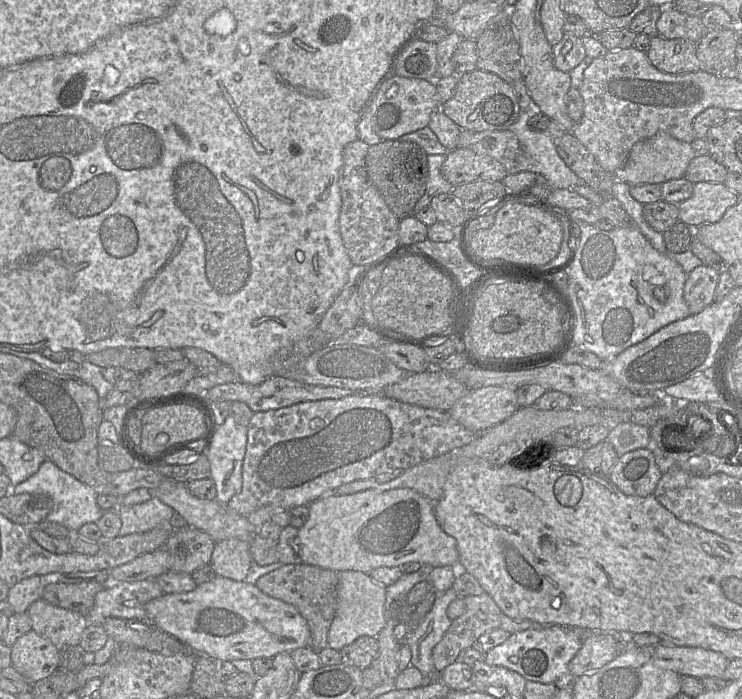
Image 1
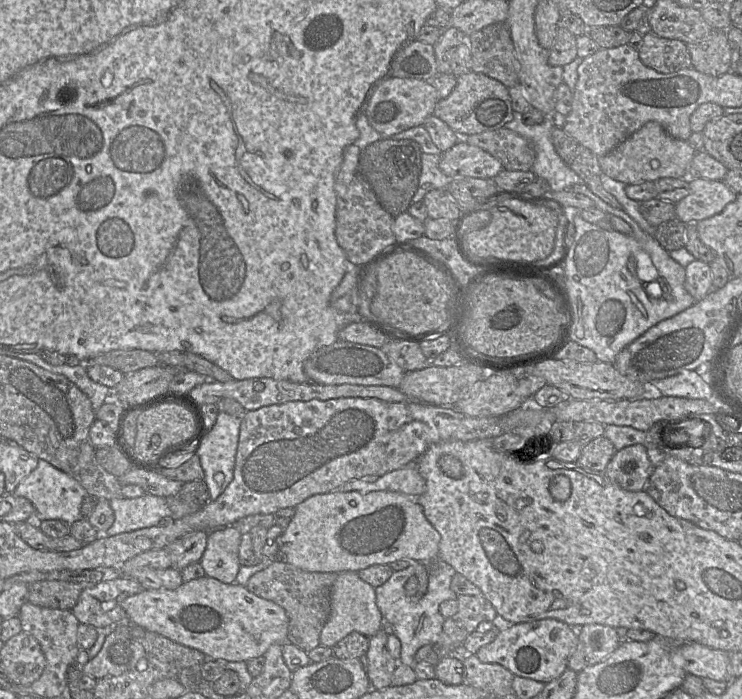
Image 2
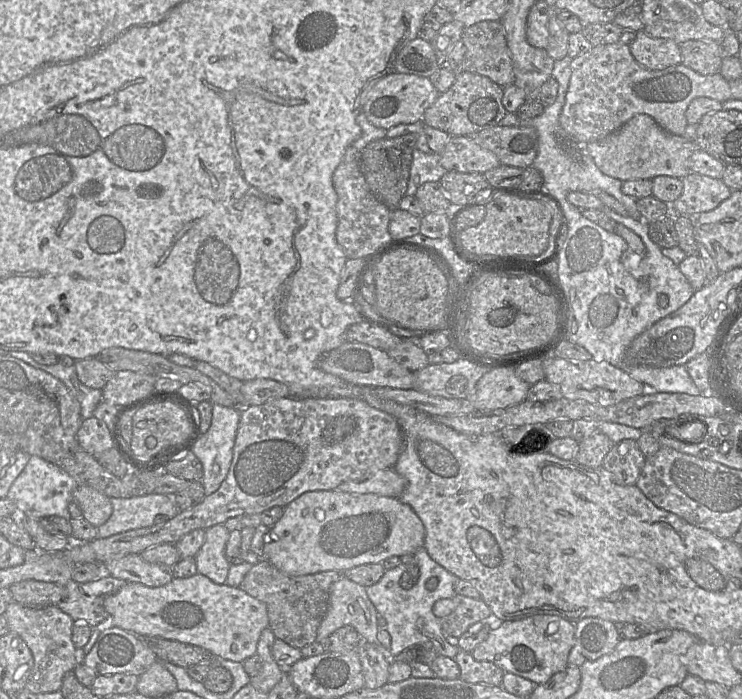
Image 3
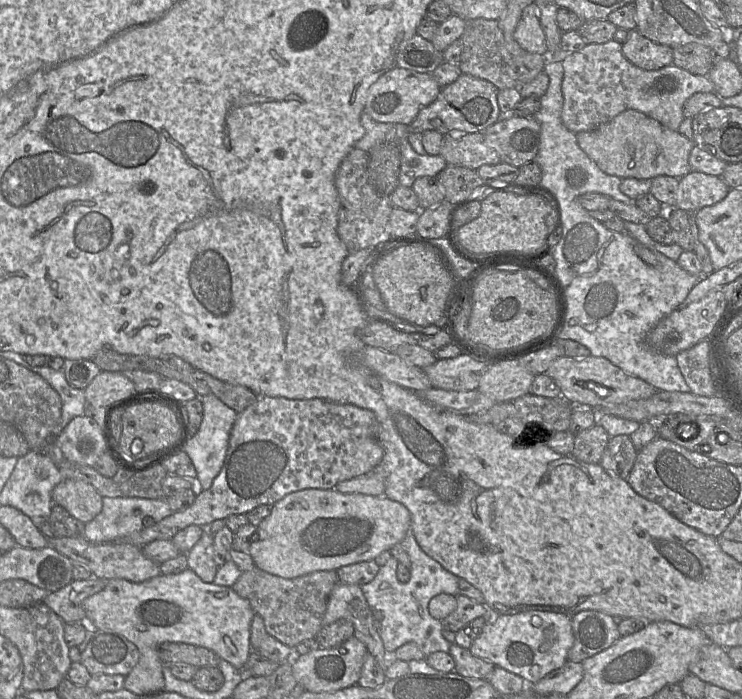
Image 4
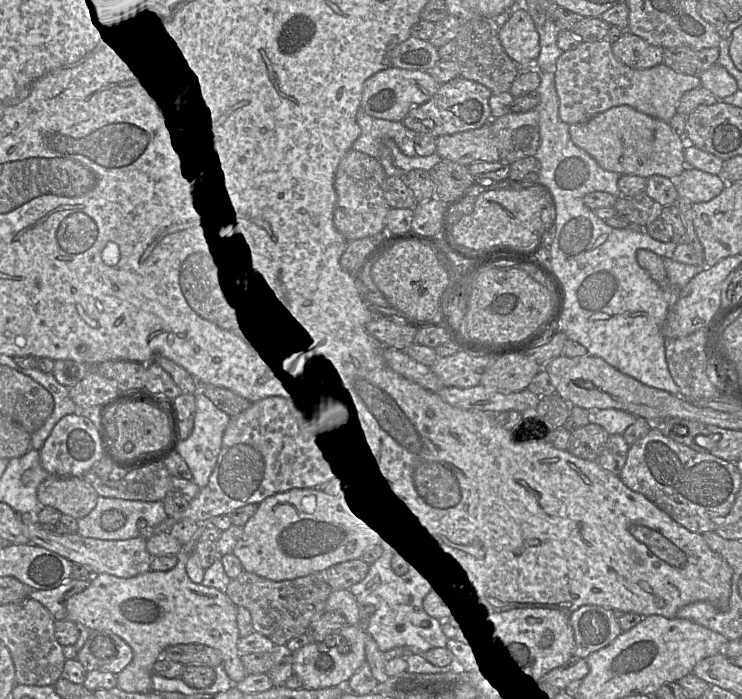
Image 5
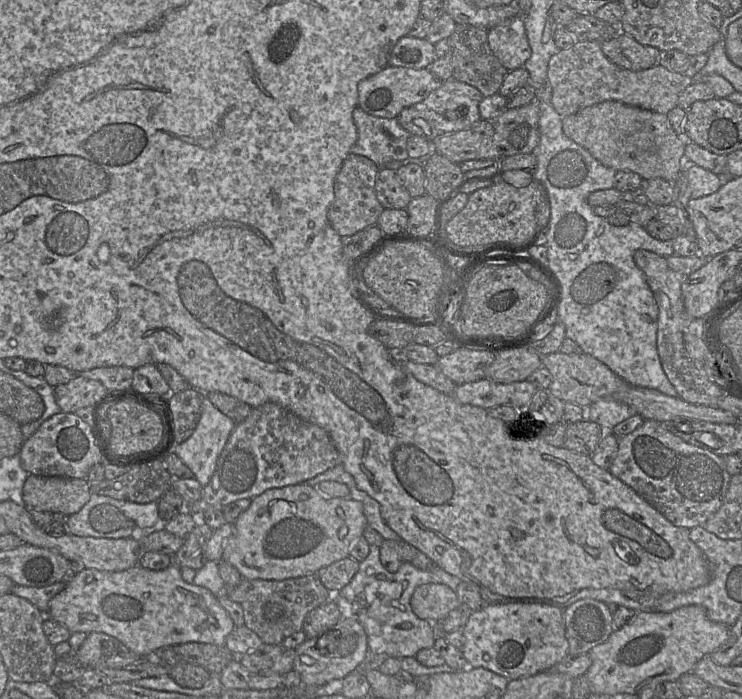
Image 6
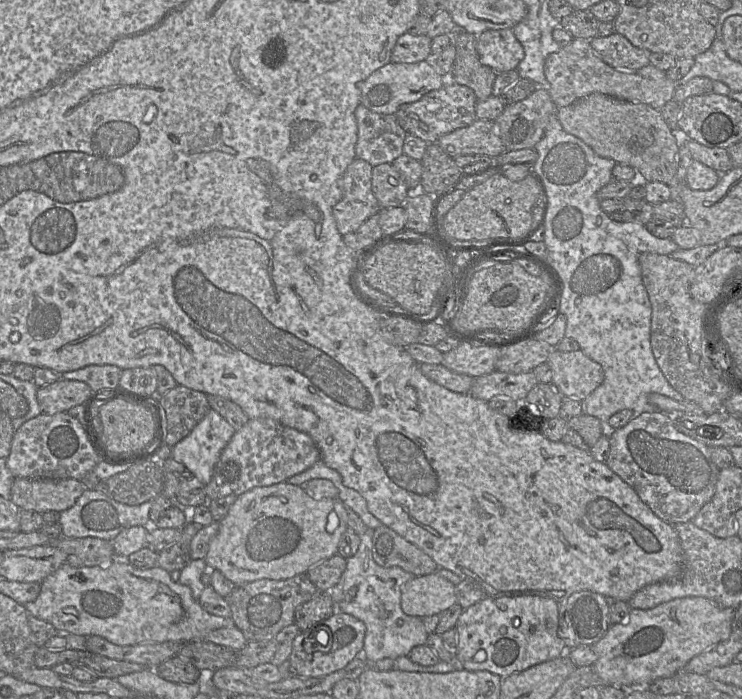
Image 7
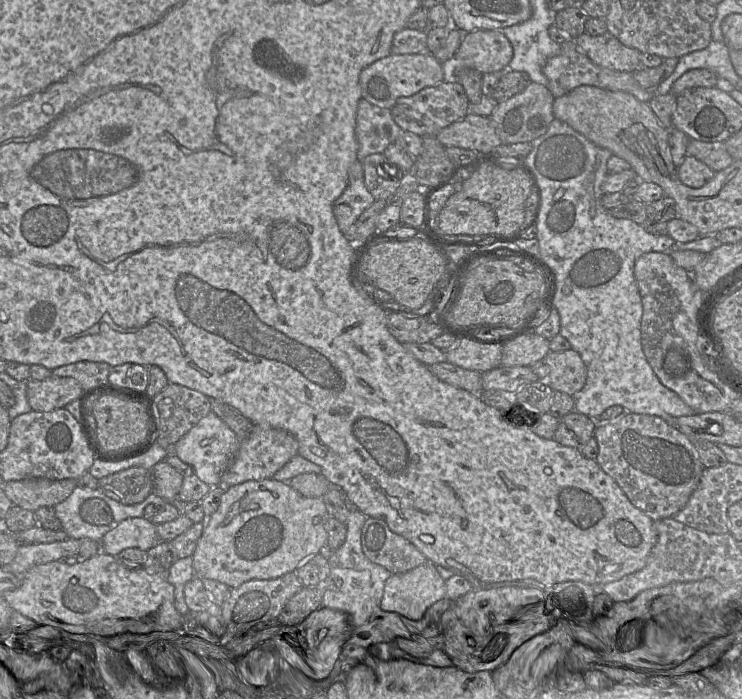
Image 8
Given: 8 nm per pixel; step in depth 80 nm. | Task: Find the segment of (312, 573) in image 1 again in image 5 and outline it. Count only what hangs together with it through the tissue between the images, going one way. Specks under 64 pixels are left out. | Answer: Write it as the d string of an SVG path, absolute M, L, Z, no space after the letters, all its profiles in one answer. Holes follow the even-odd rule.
M244 571L239 577L231 580L225 590L235 605L249 610L254 631L264 635L277 646L285 646L292 638L305 634L310 623L325 611L326 601L331 592L332 588L324 580L322 572L293 580L273 581Z

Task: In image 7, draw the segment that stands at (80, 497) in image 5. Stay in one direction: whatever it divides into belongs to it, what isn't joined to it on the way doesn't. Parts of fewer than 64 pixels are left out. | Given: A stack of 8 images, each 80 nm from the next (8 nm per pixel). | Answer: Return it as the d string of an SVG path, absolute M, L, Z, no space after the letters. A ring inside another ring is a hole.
M15 478L11 486L10 500L20 510L35 511L40 514L46 511L62 512L72 507L85 490L81 481L76 479Z

